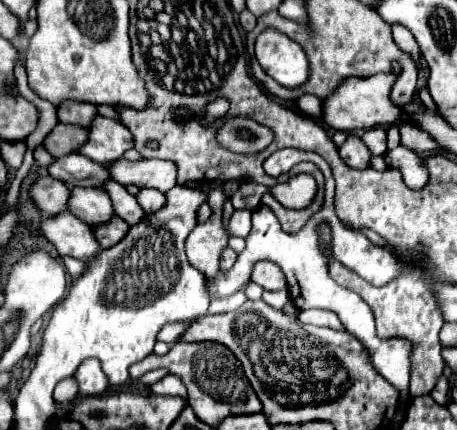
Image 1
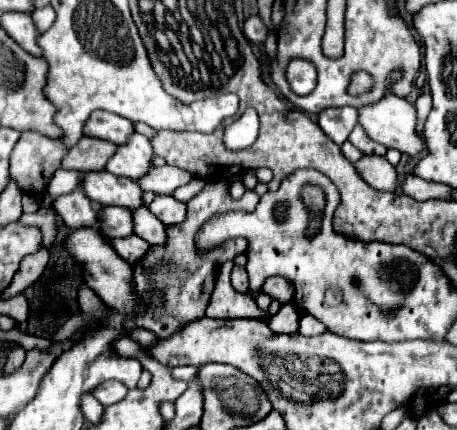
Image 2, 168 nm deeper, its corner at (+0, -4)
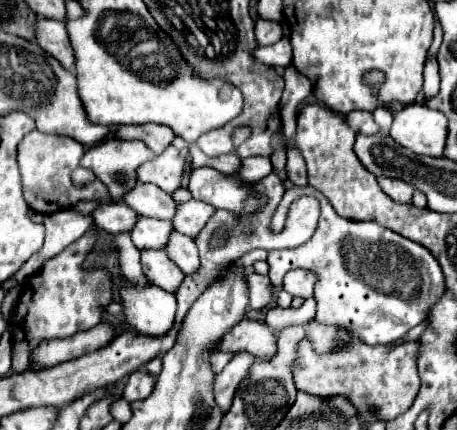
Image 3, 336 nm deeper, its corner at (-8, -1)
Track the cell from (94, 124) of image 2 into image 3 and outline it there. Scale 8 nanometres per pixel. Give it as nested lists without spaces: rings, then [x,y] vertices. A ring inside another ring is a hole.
[[[122,124],[118,126],[116,140],[142,140],[154,154],[160,154],[174,138],[174,132],[162,124]]]

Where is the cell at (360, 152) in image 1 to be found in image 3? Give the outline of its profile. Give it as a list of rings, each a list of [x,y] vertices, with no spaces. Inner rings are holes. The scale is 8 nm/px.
[[[380,176],[378,178],[378,184],[380,188],[396,202],[412,202],[412,192],[414,188],[410,184],[406,184],[404,180],[398,180],[398,178],[386,178],[386,176]]]

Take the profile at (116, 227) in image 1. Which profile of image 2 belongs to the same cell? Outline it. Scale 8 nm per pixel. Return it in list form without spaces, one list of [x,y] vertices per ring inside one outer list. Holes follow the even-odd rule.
[[[130,235],[124,239],[112,239],[112,247],[126,263],[136,265],[140,261],[140,257],[146,255],[150,245],[144,239],[140,239],[138,235]]]

